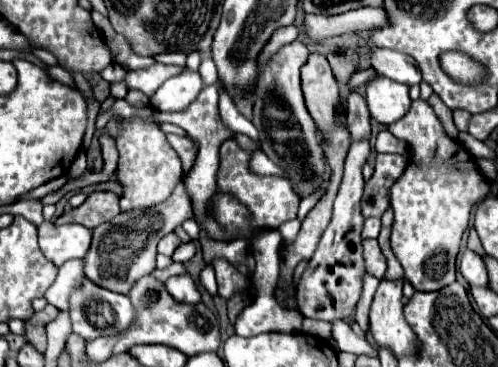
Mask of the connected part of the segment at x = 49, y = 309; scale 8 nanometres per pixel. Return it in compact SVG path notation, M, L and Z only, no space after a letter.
M47 305L43 311L37 311L29 321L25 321L25 337L31 345L35 345L39 351L45 351L47 347L47 333L45 327L51 323L59 311L53 305Z

